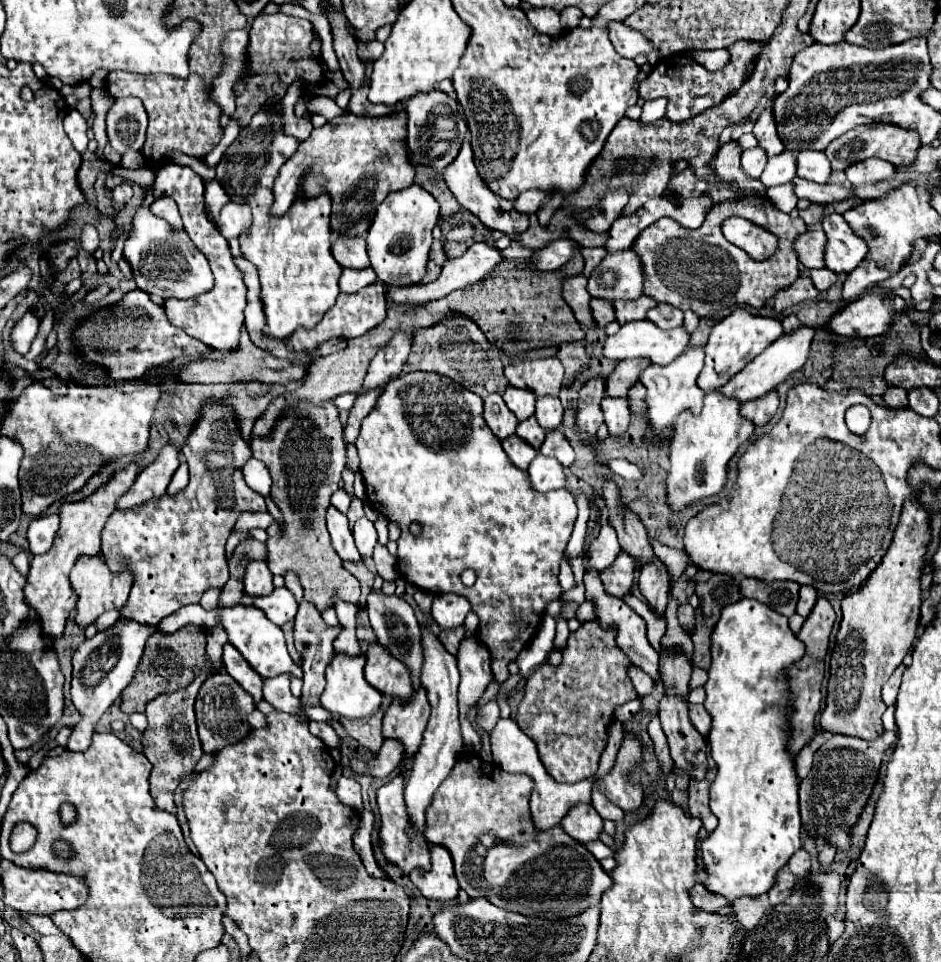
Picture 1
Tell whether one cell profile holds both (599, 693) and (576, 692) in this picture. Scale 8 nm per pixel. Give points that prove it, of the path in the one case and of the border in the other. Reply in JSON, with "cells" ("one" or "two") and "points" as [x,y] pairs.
{"cells":"one","points":[[588,692]]}

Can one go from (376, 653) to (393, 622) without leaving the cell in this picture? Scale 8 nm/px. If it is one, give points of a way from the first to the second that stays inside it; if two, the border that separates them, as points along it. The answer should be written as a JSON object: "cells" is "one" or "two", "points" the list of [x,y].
{"cells":"two","points":[[377,642],[381,642],[385,647],[389,647],[395,657],[401,658],[401,661],[404,661],[409,666],[412,673],[414,690]]}

